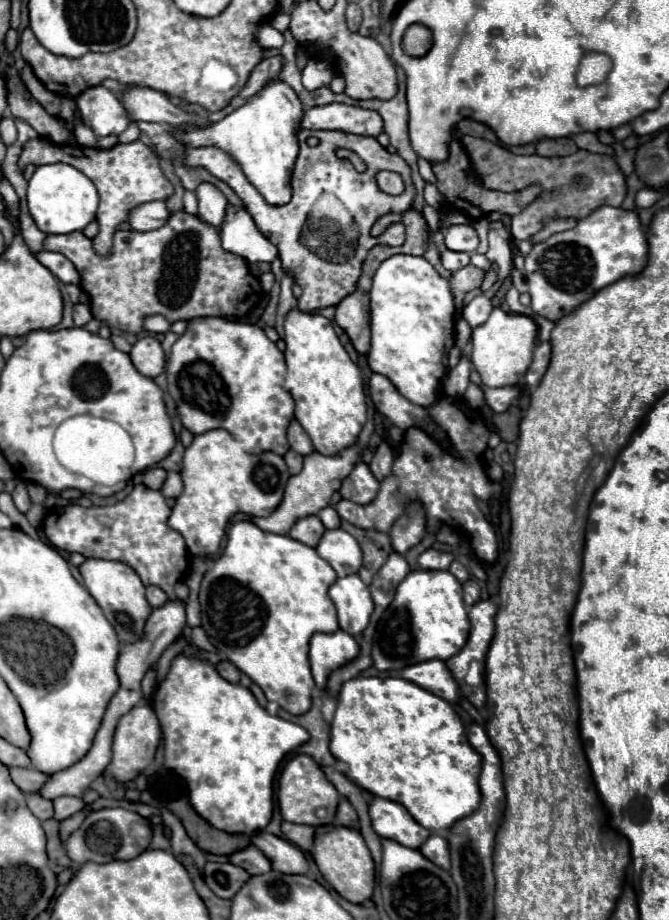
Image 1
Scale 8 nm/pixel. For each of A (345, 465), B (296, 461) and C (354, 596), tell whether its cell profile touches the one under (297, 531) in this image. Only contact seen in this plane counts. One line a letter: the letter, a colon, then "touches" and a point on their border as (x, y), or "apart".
A: touches (298, 519)
B: apart
C: apart

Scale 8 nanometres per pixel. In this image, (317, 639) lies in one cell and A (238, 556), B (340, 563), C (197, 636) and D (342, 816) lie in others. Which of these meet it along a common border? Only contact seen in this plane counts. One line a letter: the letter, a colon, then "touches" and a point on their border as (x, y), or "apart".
A: touches (308, 653)
B: apart
C: apart
D: apart

